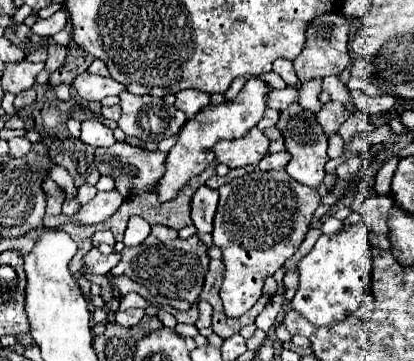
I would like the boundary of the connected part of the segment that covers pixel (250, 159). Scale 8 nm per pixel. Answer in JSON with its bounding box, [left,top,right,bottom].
[212,128,268,168]

